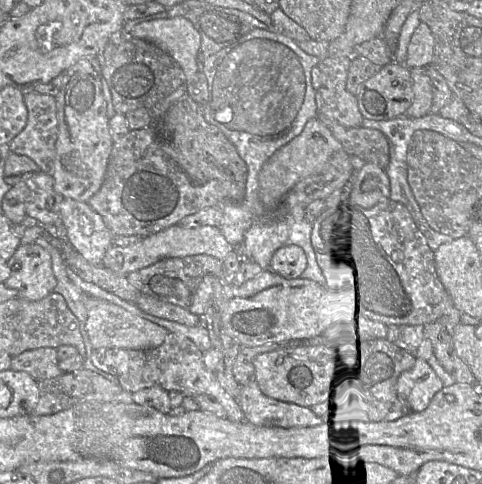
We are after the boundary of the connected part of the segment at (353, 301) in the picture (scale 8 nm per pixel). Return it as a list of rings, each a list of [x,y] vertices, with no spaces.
[[[391,199],[384,200],[369,208],[358,208],[348,201],[343,202],[332,209],[324,209],[312,223],[311,242],[316,253],[317,262],[326,279],[327,289],[344,306],[360,316],[373,321],[379,321],[386,326],[416,326],[435,322],[450,312],[453,302],[440,282],[435,269],[434,253],[429,248],[426,238],[416,227],[407,208],[400,202]]]

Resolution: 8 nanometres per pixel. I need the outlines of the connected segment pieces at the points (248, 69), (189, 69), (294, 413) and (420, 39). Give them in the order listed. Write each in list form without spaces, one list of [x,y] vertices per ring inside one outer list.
[[[255,28],[235,43],[209,56],[201,65],[208,82],[209,98],[203,105],[207,122],[218,127],[236,147],[248,168],[245,197],[240,202],[223,201],[223,218],[220,229],[226,240],[237,249],[243,242],[246,230],[264,218],[267,209],[260,200],[259,173],[264,163],[279,148],[298,136],[311,118],[317,117],[316,90],[312,86],[311,69],[319,58],[305,53],[297,43],[269,29]]]
[[[178,16],[167,19],[157,19],[136,25],[130,34],[134,38],[147,40],[168,53],[182,68],[186,83],[193,80],[200,71],[198,51],[201,46],[201,36],[194,25],[186,17]]]
[[[256,381],[241,387],[237,401],[244,421],[257,426],[313,427],[325,421],[325,418],[317,416],[309,407],[282,402],[264,395]]]
[[[421,22],[410,39],[404,64],[409,69],[425,69],[432,64],[434,48],[431,30],[427,24]]]

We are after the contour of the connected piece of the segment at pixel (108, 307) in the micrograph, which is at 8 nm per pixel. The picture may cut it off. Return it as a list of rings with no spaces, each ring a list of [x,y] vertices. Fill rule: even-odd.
[[[83,292],[83,303],[87,310],[85,330],[93,349],[122,348],[122,349],[154,349],[160,346],[169,331],[158,324],[136,316],[124,308],[109,301],[100,300]]]

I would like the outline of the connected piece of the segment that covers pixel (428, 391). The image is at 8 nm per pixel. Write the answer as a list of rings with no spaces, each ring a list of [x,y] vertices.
[[[416,358],[413,367],[399,376],[396,391],[408,404],[410,411],[421,412],[443,387],[442,381],[427,361]]]

